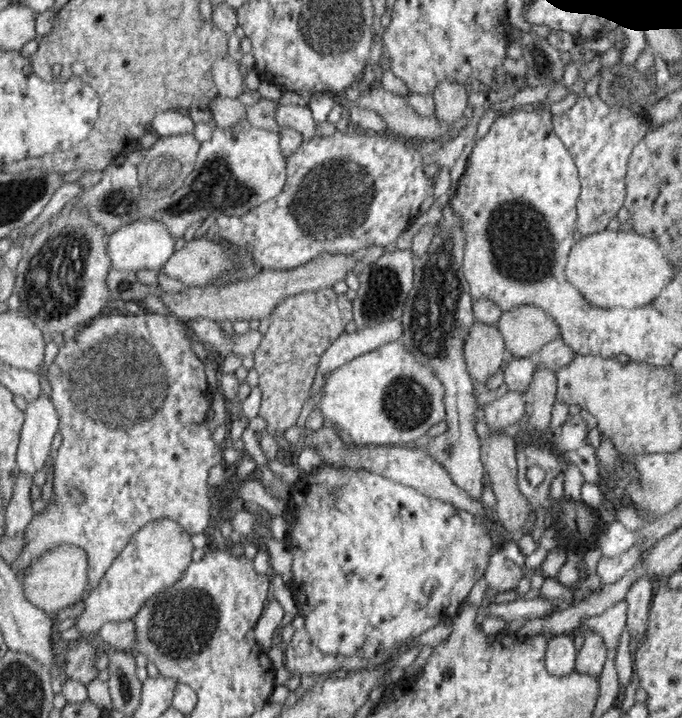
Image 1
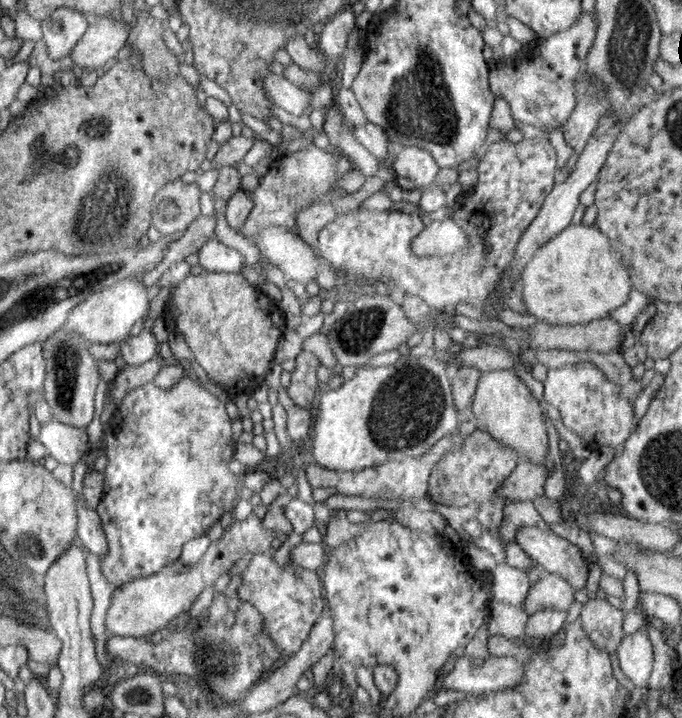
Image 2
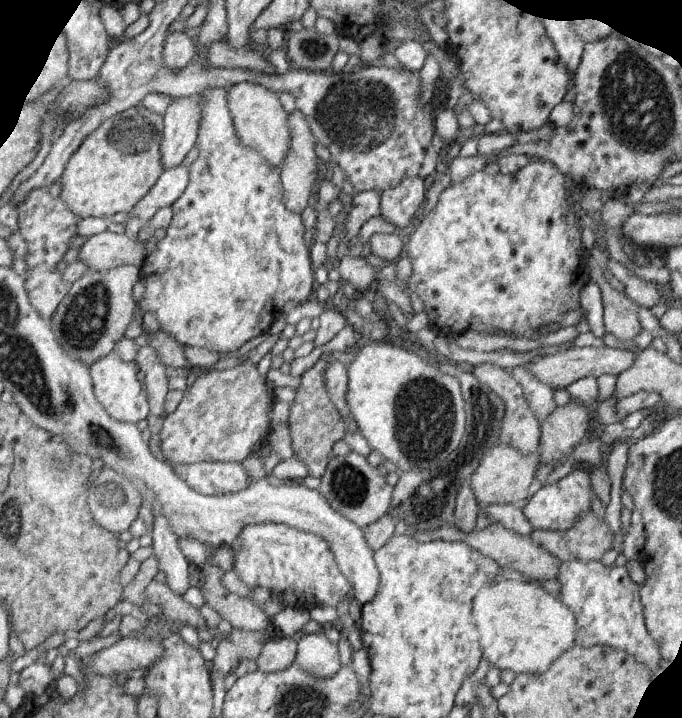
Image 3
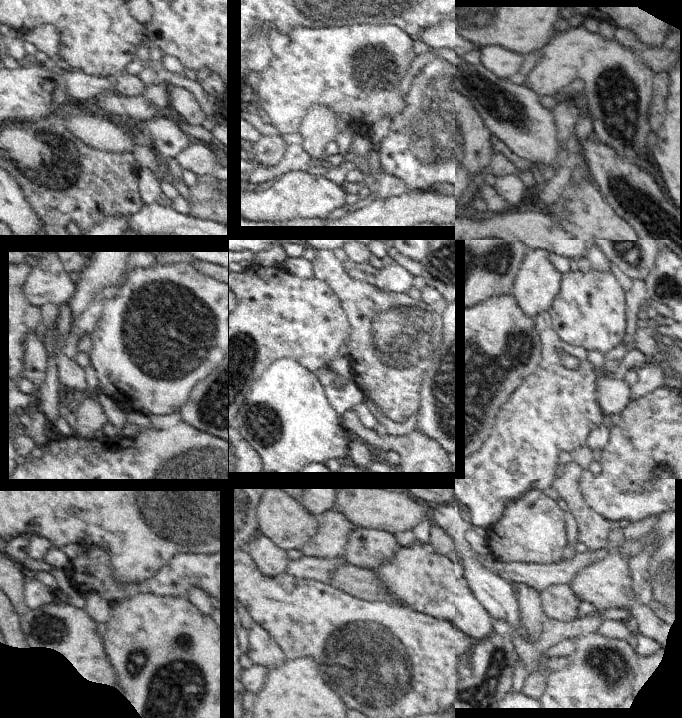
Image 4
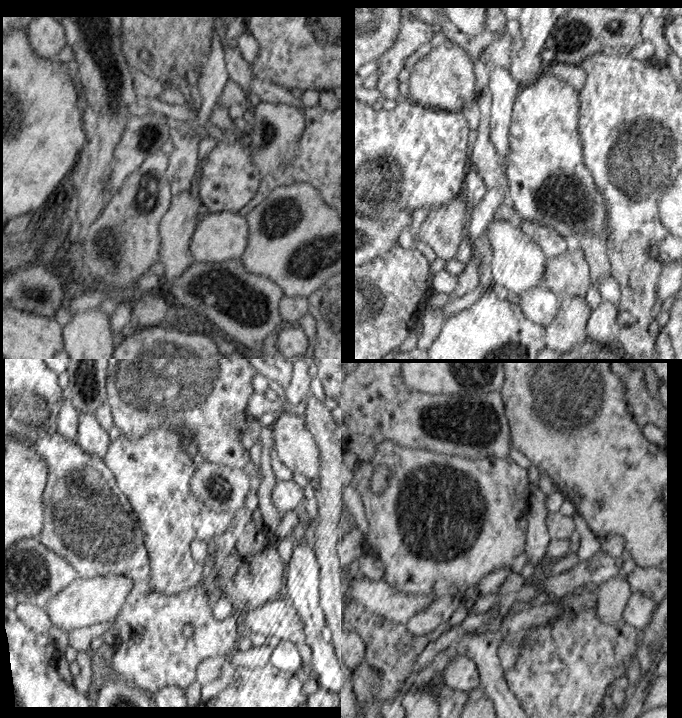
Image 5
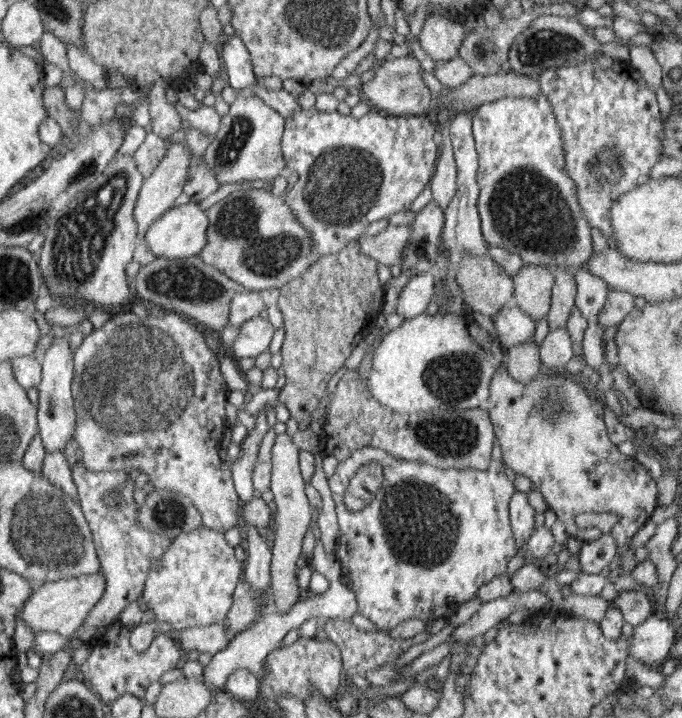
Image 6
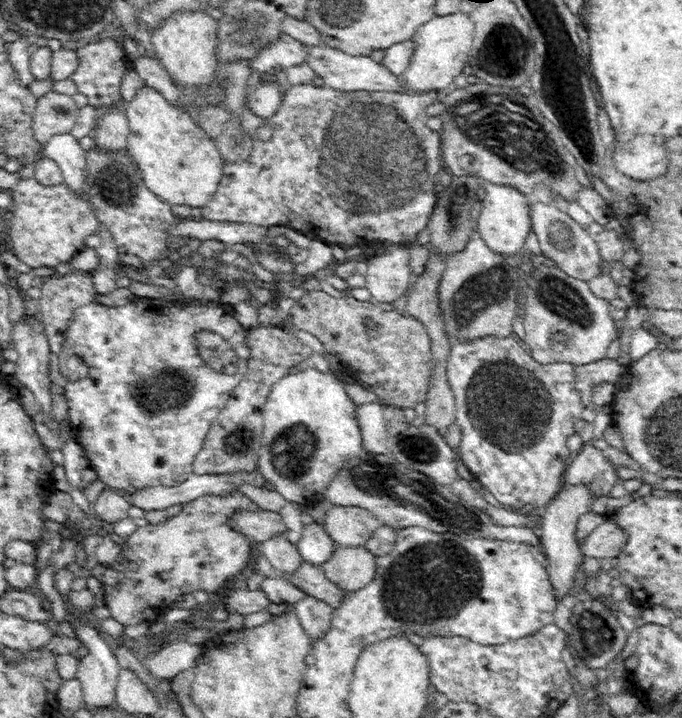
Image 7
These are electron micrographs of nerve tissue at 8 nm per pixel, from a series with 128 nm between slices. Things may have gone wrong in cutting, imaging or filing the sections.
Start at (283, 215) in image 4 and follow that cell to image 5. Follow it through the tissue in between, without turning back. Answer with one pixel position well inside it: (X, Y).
(295, 444)

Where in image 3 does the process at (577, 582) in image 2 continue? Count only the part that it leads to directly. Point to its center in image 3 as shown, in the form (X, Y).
(559, 371)

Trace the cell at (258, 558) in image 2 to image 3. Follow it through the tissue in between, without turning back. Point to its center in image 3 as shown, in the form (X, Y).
(400, 204)

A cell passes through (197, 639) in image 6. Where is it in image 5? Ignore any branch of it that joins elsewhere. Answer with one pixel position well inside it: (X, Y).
(279, 618)

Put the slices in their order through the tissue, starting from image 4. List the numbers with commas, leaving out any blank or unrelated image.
4, 5, 6, 7, 1, 3, 2

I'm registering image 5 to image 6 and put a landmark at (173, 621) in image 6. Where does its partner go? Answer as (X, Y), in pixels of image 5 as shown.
(217, 605)

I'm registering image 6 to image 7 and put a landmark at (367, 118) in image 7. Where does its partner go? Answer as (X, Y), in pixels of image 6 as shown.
(102, 397)

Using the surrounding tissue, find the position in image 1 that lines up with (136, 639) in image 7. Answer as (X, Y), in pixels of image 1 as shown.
(631, 523)

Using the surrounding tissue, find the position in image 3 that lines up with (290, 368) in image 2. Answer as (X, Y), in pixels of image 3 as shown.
(297, 407)

